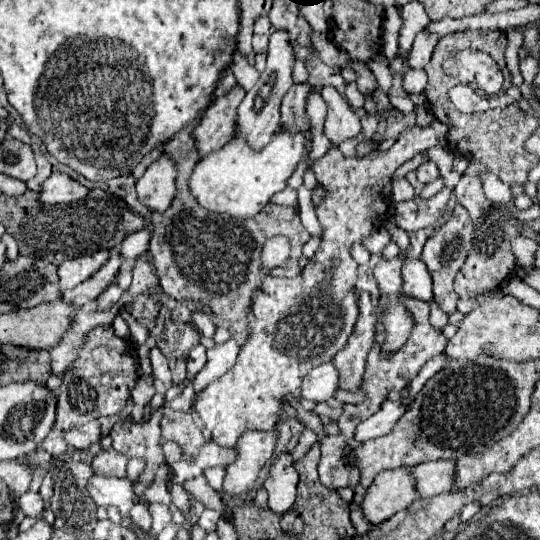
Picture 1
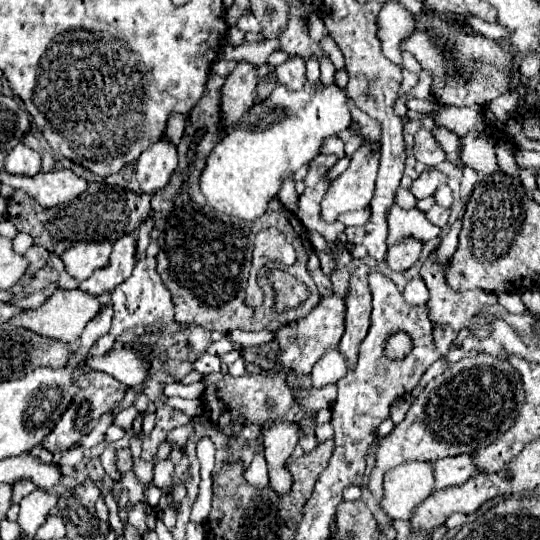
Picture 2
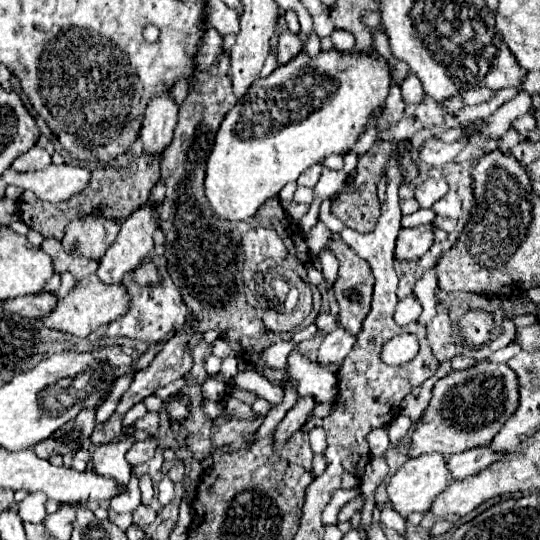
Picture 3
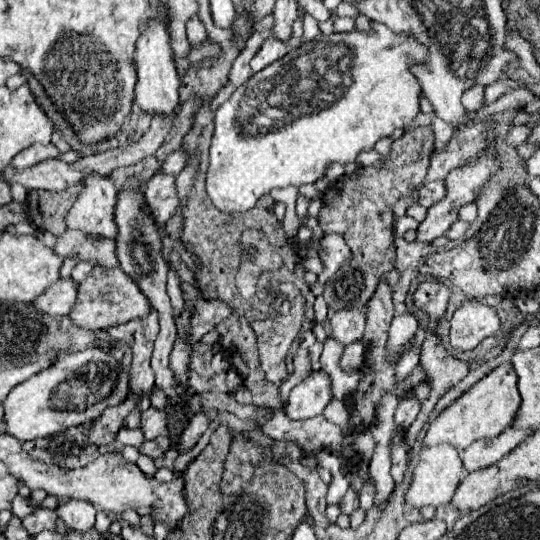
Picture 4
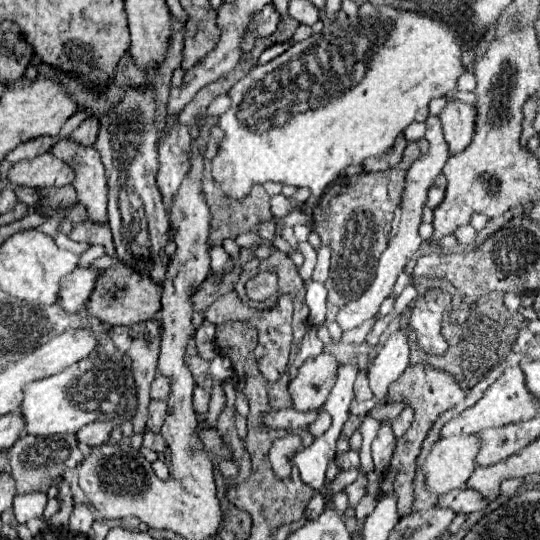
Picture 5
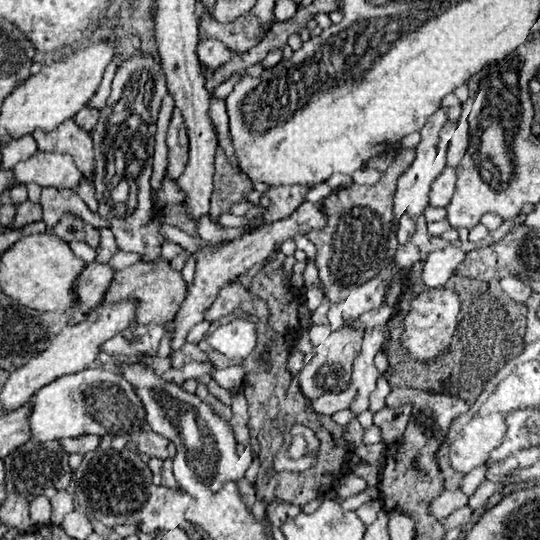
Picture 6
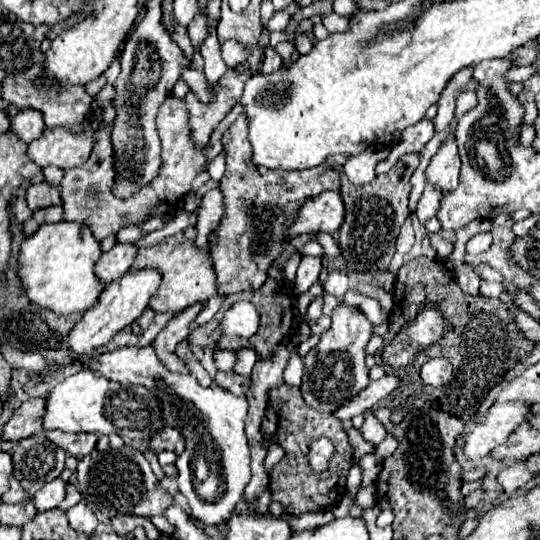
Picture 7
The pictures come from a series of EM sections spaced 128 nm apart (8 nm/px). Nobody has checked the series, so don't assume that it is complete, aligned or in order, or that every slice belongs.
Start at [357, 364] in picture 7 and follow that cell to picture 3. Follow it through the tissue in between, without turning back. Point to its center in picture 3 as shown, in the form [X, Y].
[296, 419]

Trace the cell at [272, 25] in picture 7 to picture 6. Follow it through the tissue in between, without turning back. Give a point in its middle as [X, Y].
[212, 53]

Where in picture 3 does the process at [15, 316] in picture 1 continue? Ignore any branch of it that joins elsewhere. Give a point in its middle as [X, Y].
[90, 305]

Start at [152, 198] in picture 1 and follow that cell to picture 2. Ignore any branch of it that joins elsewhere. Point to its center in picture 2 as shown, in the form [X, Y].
[155, 166]

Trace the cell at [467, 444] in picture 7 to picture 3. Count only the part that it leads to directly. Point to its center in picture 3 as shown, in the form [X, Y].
[417, 483]

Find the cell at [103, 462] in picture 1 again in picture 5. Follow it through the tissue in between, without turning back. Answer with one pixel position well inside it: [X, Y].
[154, 442]

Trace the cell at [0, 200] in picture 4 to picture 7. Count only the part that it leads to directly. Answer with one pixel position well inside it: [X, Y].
[20, 209]

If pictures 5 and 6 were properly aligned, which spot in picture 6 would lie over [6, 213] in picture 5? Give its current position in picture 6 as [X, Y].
[1, 220]

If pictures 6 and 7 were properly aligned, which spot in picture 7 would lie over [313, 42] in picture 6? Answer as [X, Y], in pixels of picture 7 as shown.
[316, 37]

